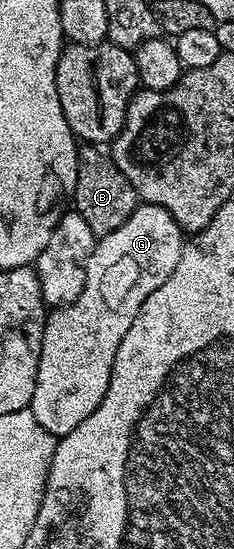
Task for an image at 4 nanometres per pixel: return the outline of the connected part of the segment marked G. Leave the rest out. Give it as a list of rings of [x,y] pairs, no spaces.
[[[137,203],[134,214],[110,234],[99,237],[88,259],[84,289],[72,304],[56,306],[47,313],[42,350],[30,410],[54,437],[70,434],[82,418],[90,418],[110,386],[114,354],[126,330],[130,330],[142,302],[178,266],[185,237],[178,222],[162,206]]]

